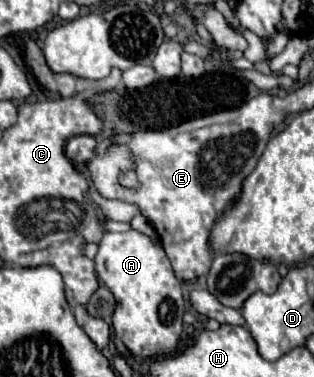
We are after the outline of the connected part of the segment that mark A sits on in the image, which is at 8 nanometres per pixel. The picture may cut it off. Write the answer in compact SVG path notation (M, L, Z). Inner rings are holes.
M136 230L106 232L94 262L100 282L110 288L116 298L112 324L114 334L122 338L126 348L142 358L176 352L184 330L184 296L164 250Z

